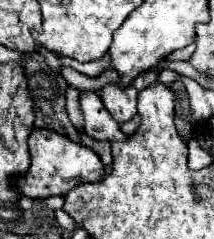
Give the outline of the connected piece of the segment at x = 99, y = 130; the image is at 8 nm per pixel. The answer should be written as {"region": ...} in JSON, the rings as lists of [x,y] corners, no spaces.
{"region":[[[93,90],[81,92],[79,94],[79,104],[81,104],[83,118],[85,118],[83,130],[85,130],[87,136],[91,136],[95,140],[109,140],[109,142],[117,142],[117,140],[127,138],[121,132],[119,124],[105,110],[97,92],[93,92]]]}

